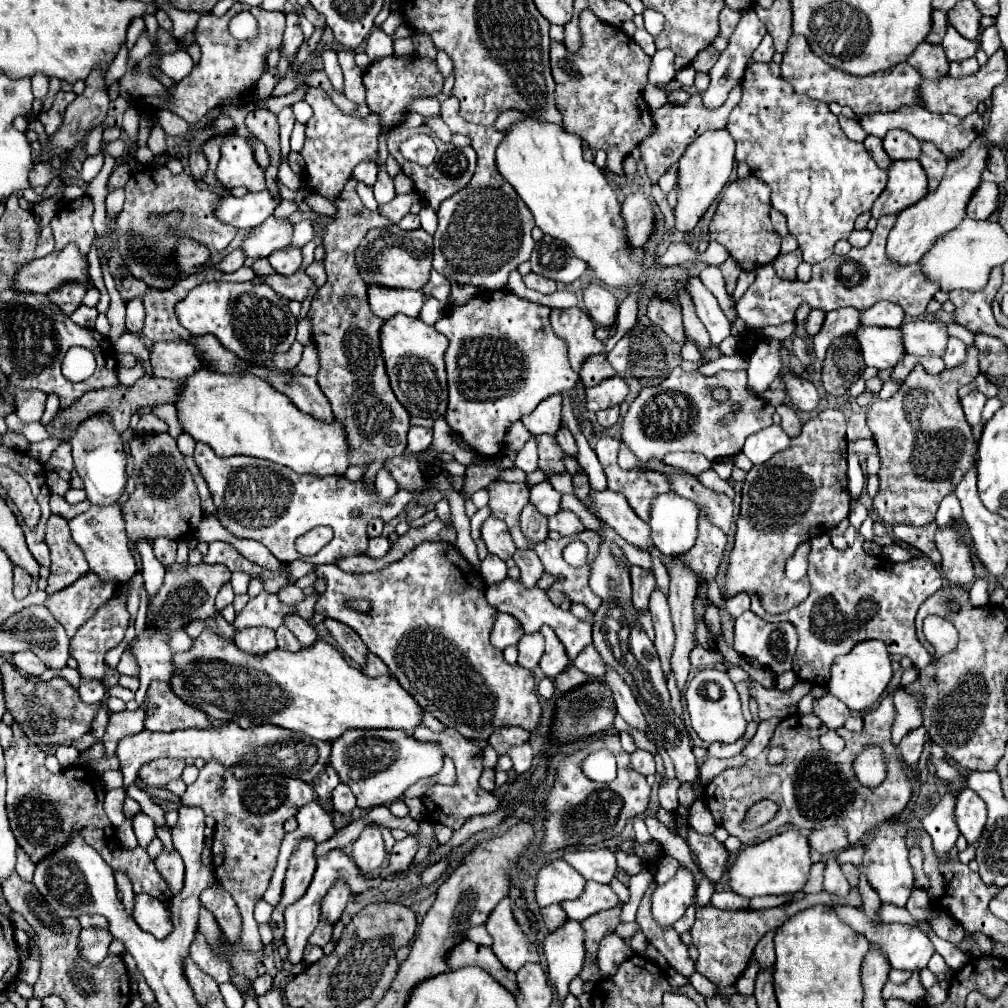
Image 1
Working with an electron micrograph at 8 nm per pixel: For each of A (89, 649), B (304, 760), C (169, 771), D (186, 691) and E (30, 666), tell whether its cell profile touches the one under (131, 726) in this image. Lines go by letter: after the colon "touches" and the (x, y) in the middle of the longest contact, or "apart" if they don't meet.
A: apart
B: touches (126, 736)
C: apart
D: apart
E: apart

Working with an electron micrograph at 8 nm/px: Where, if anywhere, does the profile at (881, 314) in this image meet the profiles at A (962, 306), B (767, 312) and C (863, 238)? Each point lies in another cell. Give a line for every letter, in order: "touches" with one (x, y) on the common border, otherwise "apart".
A: apart
B: touches (888, 301)
C: apart

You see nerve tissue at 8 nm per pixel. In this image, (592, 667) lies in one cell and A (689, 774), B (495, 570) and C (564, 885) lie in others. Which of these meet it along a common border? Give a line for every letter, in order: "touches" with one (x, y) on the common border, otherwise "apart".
A: touches (599, 654)
B: apart
C: apart

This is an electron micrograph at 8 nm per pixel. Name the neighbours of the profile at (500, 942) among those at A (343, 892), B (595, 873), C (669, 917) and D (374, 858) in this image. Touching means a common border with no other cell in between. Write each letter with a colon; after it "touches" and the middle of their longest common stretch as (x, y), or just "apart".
A: apart
B: apart
C: apart
D: apart

